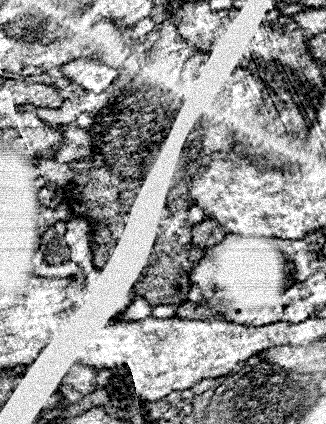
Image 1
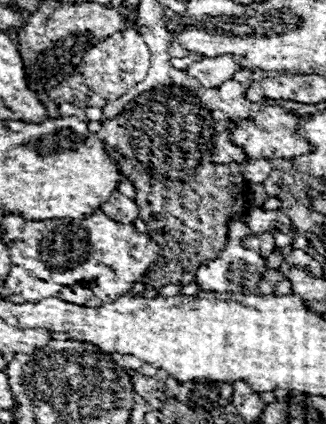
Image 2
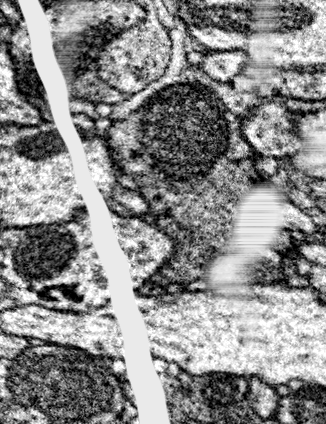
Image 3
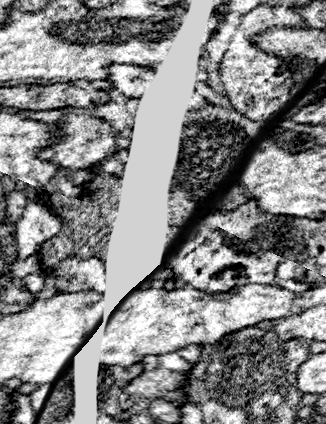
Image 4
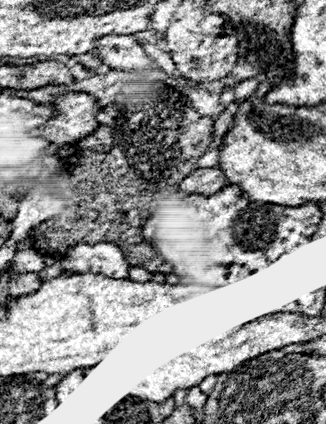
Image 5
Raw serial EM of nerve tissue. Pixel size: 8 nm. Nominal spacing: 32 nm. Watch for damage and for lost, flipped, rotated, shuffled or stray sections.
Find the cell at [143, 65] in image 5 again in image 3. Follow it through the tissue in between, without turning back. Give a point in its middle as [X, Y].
[223, 66]

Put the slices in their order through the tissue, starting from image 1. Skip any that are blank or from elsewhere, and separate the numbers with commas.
1, 2, 3, 4, 5

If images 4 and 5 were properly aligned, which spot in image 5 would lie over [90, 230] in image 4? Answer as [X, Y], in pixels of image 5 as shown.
[105, 216]

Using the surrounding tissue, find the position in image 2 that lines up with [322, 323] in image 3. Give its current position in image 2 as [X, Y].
[304, 330]

